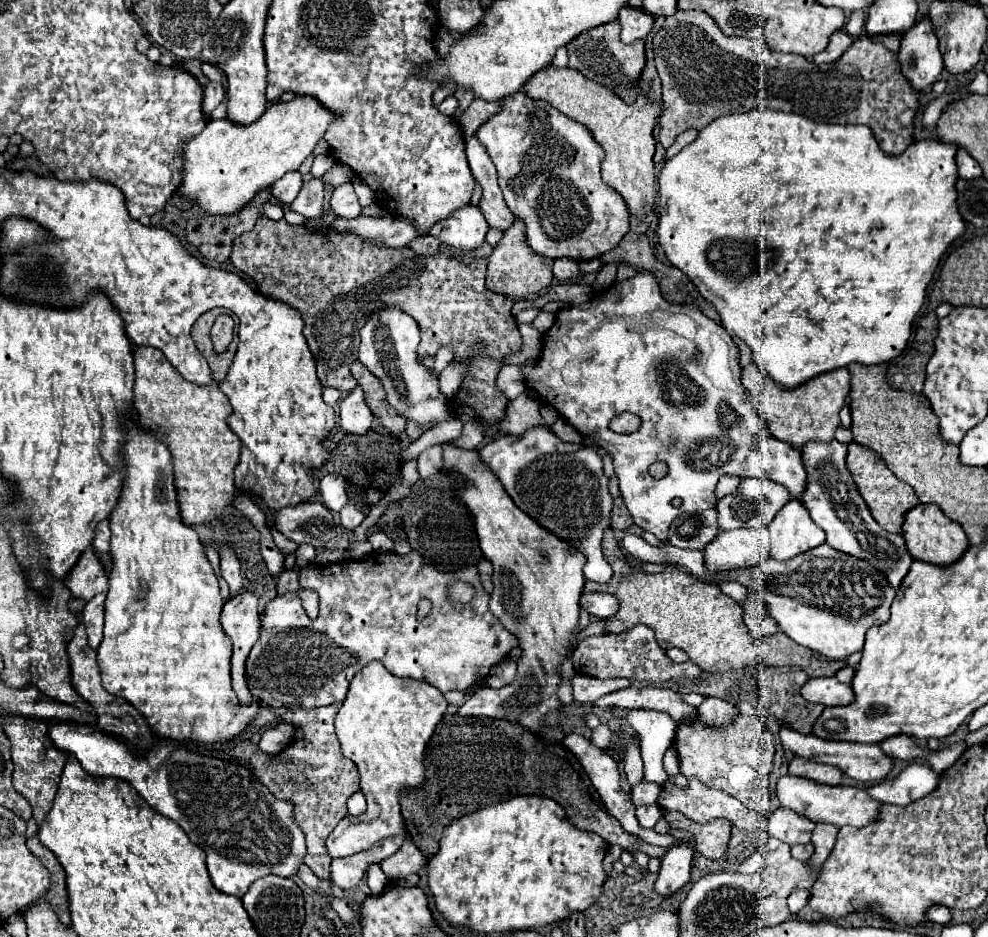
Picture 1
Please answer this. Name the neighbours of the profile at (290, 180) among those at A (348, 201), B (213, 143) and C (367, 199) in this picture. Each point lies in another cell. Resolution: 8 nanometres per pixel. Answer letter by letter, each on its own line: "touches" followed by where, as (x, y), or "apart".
A: apart
B: touches (282, 176)
C: apart

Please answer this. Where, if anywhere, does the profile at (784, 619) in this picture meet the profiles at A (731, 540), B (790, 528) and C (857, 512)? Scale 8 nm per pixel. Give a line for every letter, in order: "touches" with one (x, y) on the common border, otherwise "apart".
A: touches (740, 568)
B: touches (797, 555)
C: touches (863, 560)

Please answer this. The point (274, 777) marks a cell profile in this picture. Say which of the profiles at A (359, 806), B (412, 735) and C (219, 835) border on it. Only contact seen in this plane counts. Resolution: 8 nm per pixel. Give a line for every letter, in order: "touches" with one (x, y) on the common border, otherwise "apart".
A: touches (347, 799)
B: touches (341, 749)
C: touches (293, 809)

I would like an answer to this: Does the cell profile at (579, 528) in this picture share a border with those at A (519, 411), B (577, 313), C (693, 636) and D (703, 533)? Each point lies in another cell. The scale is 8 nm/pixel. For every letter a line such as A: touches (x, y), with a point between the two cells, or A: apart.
A: touches (524, 432)
B: touches (595, 446)
C: touches (604, 582)
D: apart

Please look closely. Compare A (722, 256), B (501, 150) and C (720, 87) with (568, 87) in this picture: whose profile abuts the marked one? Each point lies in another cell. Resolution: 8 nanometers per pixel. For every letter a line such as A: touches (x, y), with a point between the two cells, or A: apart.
A: touches (656, 188)
B: touches (593, 138)
C: touches (660, 94)

